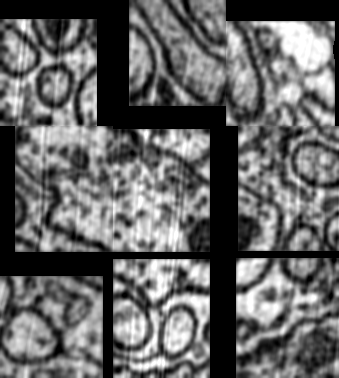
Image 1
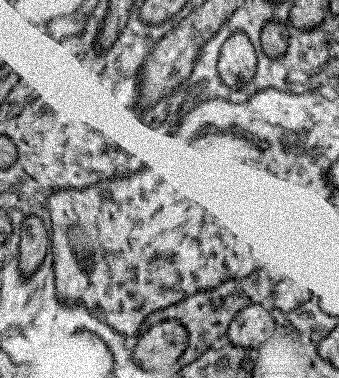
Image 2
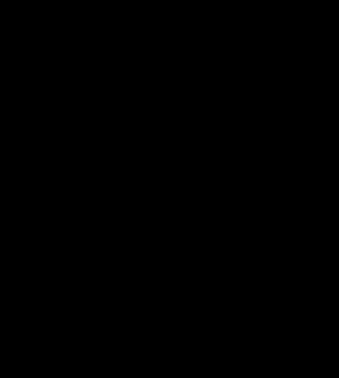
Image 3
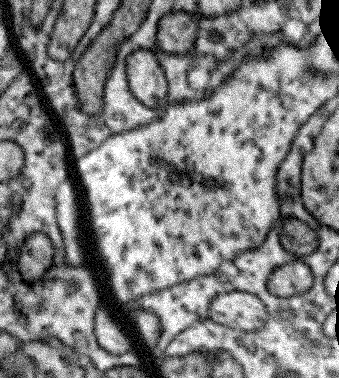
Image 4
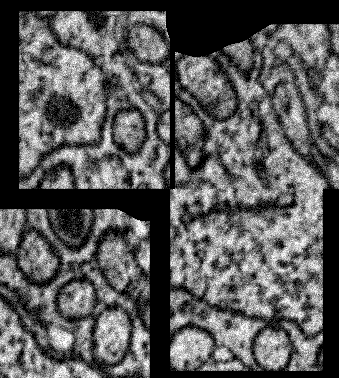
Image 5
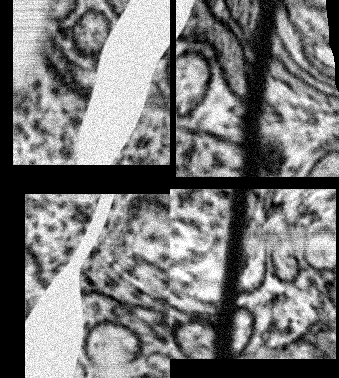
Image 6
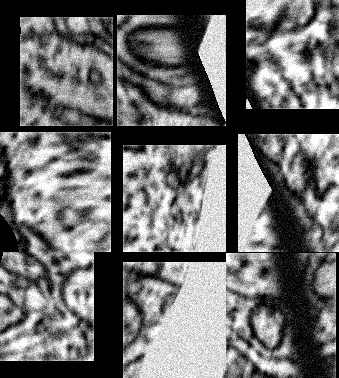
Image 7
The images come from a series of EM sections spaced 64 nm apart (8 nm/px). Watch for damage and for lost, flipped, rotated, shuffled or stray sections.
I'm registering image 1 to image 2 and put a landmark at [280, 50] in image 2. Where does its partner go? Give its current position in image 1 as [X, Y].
[50, 87]

